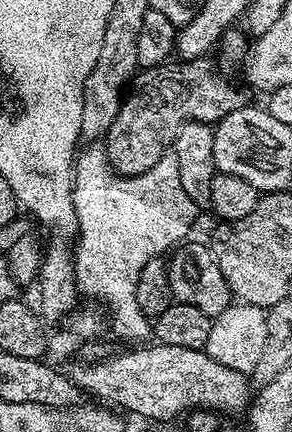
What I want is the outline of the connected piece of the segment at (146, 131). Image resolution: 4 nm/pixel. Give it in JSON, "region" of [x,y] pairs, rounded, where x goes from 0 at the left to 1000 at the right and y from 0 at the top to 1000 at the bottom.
{"region":[[[685,132],[647,141],[565,144],[534,157],[497,160],[455,192],[452,206],[414,234],[404,271],[356,317],[356,340],[387,391],[414,407],[466,407],[500,400],[541,370],[579,354],[606,319],[610,301],[640,280],[685,280],[695,287],[736,285],[801,255],[853,248],[860,206],[829,194],[801,199],[723,141],[723,132]]]}

